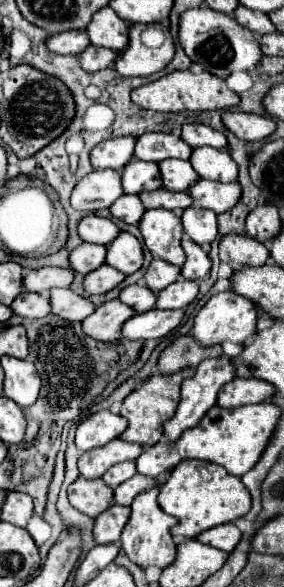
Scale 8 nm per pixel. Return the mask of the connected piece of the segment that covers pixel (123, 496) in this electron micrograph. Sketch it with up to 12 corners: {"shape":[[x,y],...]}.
{"shape":[[134,474],[114,490],[114,502],[130,506],[140,490],[154,486],[154,478]]}

